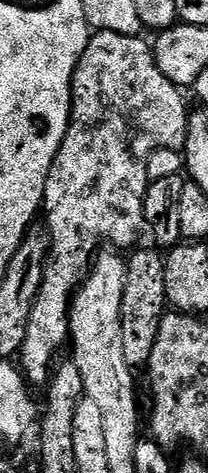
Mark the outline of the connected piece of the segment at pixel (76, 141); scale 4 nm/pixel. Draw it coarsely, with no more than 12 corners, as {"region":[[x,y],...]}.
{"region":[[96,31],[46,177],[52,242],[18,356],[47,381],[68,308],[185,92],[140,35]]}

